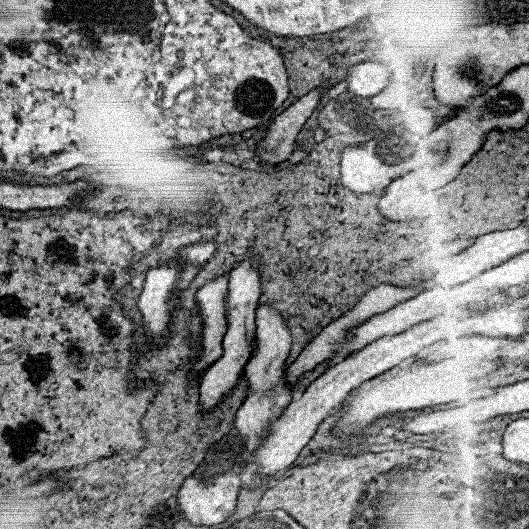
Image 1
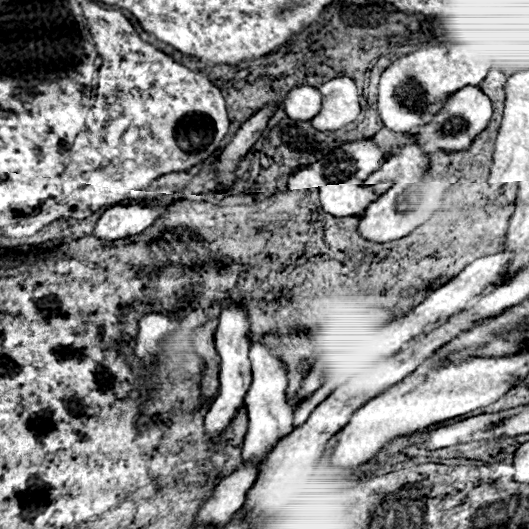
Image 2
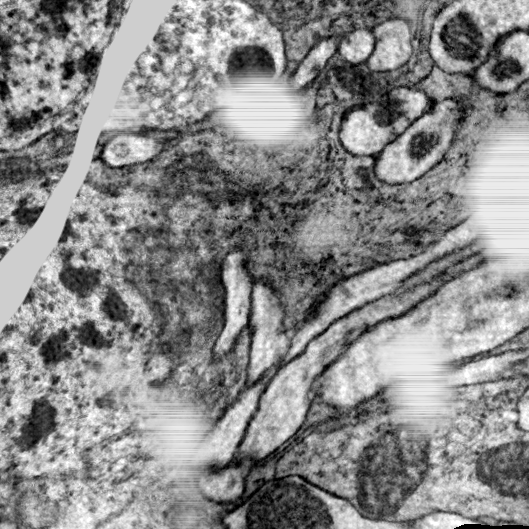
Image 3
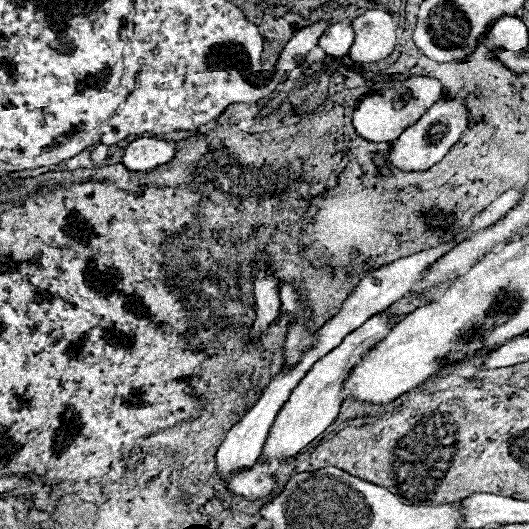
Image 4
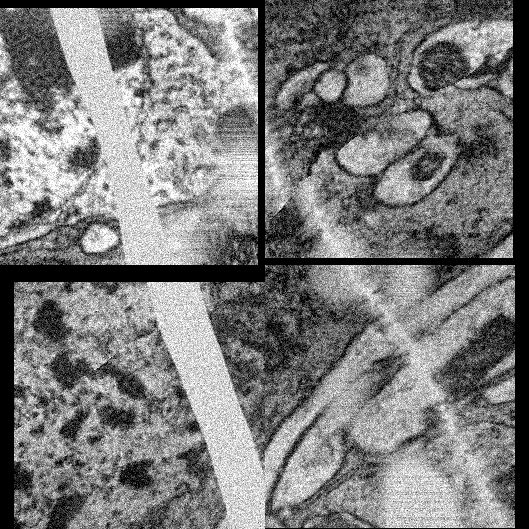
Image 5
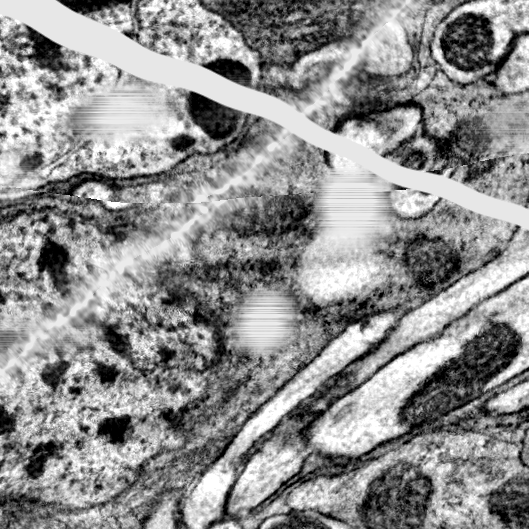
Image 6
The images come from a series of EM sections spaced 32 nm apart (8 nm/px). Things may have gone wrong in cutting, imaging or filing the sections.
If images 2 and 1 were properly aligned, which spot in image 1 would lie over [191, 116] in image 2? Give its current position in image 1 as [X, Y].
[251, 82]

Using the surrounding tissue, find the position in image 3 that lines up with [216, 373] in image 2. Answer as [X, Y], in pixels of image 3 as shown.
[223, 303]

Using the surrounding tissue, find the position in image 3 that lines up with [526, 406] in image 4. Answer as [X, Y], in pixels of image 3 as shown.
[495, 426]

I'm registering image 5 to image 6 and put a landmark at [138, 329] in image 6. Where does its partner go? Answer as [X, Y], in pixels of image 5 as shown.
[149, 373]

